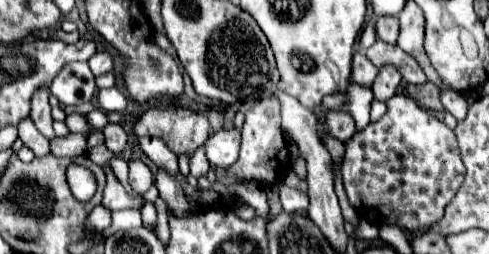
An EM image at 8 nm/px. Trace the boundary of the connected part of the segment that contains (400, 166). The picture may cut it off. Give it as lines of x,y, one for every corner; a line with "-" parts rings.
395,94
385,104
387,114
345,144
341,166
345,192
361,218
419,232
443,218
445,206
463,184
465,166
459,158
453,130
435,114
419,108
405,94

